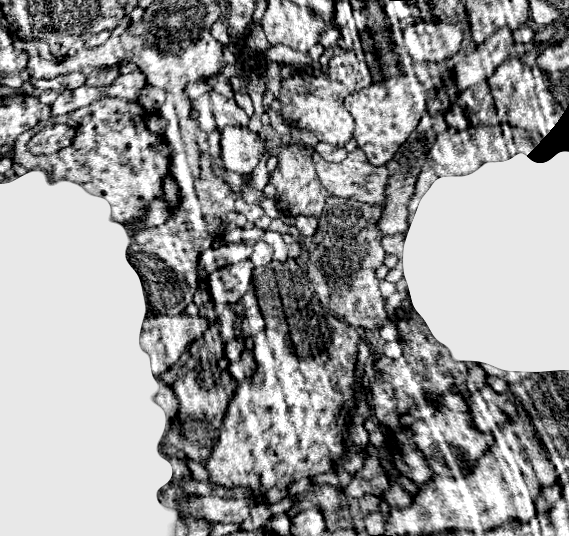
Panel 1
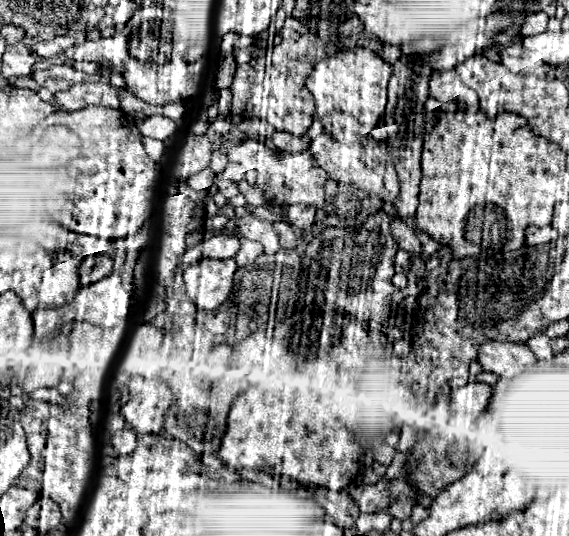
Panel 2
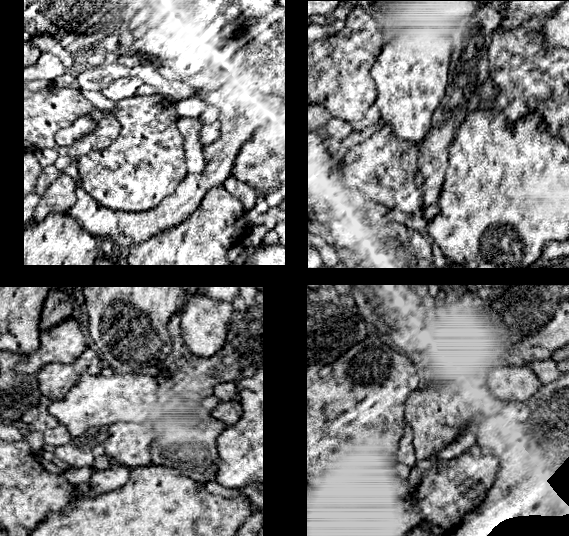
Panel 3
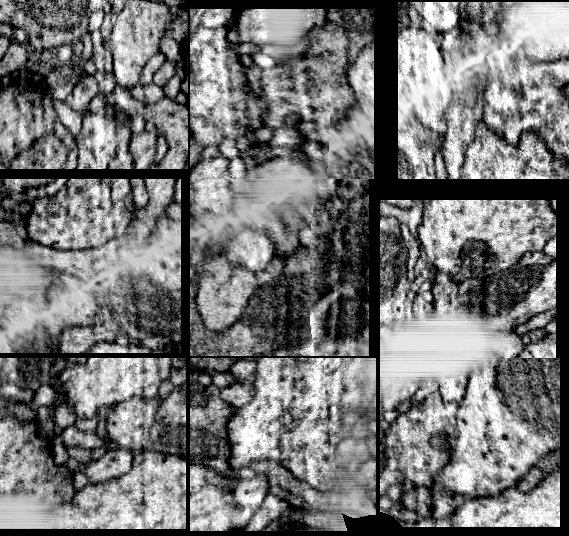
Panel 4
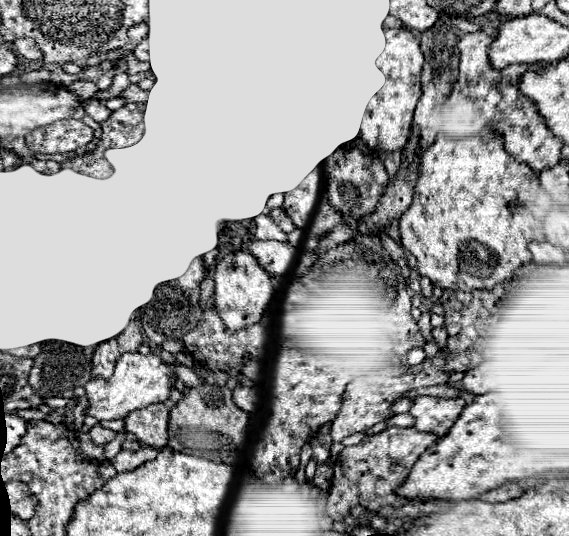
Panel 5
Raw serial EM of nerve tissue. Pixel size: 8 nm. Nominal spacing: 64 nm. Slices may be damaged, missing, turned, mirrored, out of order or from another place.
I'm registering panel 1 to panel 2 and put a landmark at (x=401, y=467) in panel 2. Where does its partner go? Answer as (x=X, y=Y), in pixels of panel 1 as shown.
(x=379, y=453)

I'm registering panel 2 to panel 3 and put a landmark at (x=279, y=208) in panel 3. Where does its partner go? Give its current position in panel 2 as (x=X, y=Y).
(x=237, y=198)

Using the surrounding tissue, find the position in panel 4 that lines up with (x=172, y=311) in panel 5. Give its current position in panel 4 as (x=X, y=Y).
(x=154, y=311)

